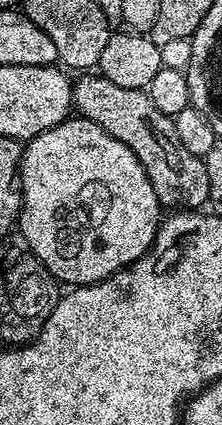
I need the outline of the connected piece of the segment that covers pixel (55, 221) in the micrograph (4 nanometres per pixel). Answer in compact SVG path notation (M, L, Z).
M71 116L65 122L48 128L48 132L40 132L40 136L29 139L25 143L20 163L20 189L22 191L22 211L18 214L17 229L22 230L22 238L26 241L25 249L35 254L44 264L44 268L48 268L48 272L52 272L52 276L57 278L59 283L66 285L67 282L67 287L70 288L96 284L120 272L125 266L130 266L136 260L140 260L140 256L144 256L154 243L154 237L164 218L164 208L158 203L156 188L152 188L152 180L148 180L148 172L144 172L144 164L136 160L136 152L132 152L128 144L116 140L116 136L108 136L108 132L100 128L100 124L81 116Z

